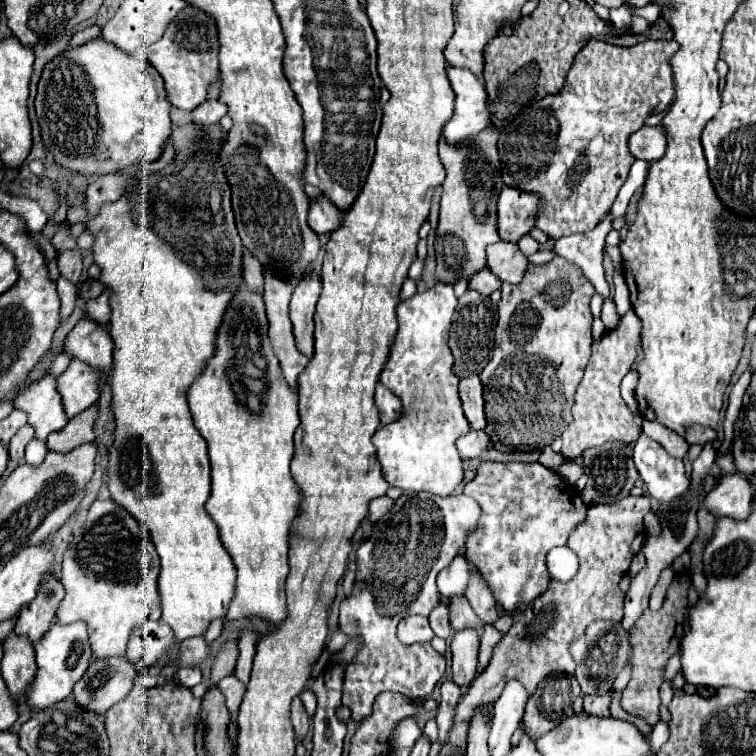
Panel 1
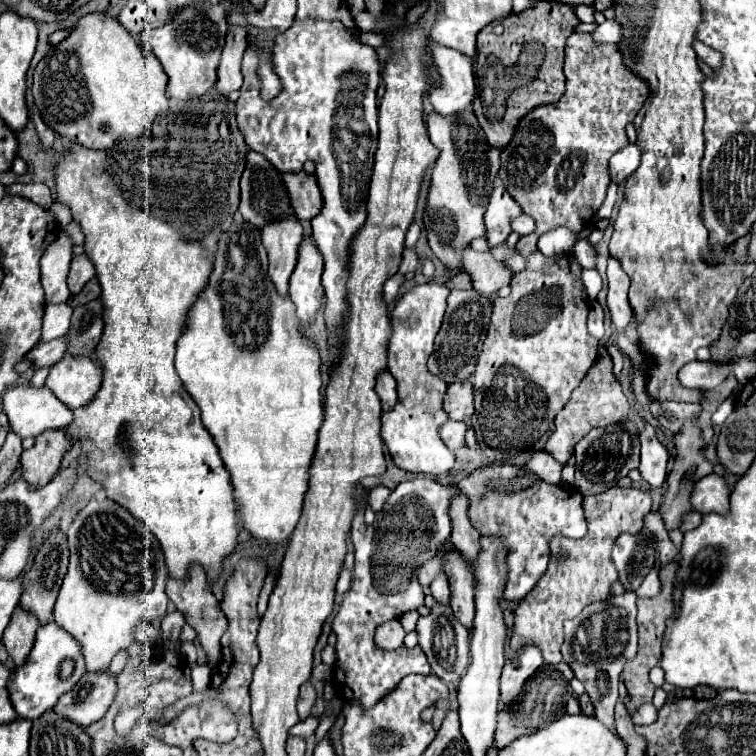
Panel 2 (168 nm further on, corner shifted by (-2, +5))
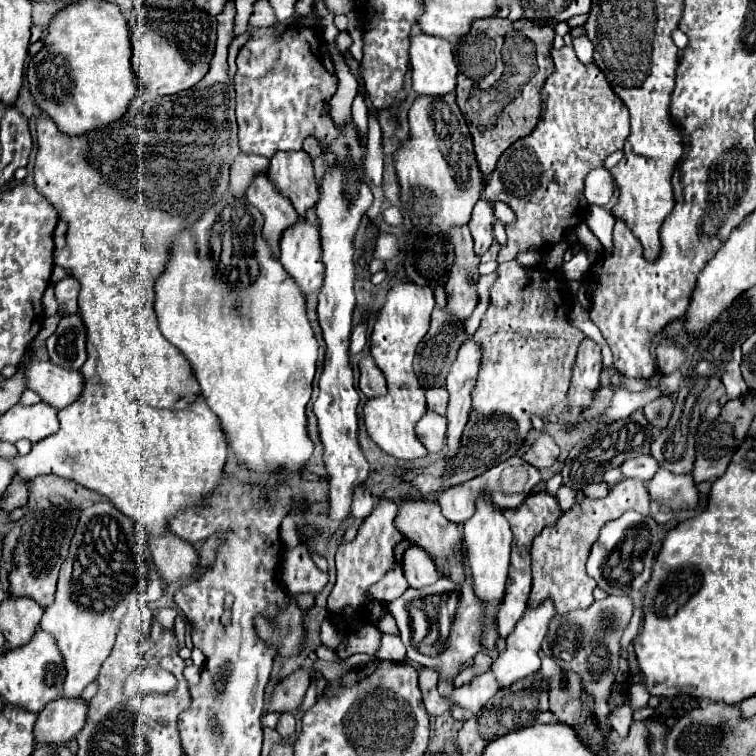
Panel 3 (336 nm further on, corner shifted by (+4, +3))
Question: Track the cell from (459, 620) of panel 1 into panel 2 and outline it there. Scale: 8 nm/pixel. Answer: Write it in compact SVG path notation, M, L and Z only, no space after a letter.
M437 574L429 588L431 588L431 596L433 596L435 600L439 600L439 602L449 602L451 592L449 592L449 582L447 582L445 574Z

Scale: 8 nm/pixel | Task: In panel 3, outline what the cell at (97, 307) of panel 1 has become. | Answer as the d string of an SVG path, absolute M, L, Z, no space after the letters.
M81 314L61 318L57 330L47 338L47 354L49 360L67 370L79 370L85 360L85 342L87 342L87 328L81 320Z

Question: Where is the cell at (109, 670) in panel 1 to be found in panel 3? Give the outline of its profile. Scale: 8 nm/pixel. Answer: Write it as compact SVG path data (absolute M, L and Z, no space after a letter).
M53 700L47 704L35 724L35 740L43 744L65 744L75 738L87 720L89 704L79 700Z

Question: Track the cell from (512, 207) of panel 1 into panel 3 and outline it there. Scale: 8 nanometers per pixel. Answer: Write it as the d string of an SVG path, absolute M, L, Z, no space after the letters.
M481 198L475 208L473 216L469 222L469 230L475 240L475 254L485 254L493 242L493 222L495 222L495 212L493 212L493 200Z

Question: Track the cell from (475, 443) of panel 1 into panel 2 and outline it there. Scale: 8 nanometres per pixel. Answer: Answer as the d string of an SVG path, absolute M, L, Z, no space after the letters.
M447 420L441 428L439 428L439 436L445 442L445 446L449 450L457 450L463 448L463 438L465 438L465 422L455 422L455 420Z

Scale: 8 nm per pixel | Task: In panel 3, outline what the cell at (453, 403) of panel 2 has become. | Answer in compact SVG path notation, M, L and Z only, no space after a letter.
M429 388L429 390L425 392L425 396L427 396L427 406L429 406L429 410L445 416L449 392L447 392L445 388Z

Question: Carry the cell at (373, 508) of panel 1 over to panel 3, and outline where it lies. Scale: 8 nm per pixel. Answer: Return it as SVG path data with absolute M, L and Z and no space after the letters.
M359 486L353 494L353 506L351 506L351 514L357 520L365 520L375 506L375 498L371 494L371 490L367 486Z

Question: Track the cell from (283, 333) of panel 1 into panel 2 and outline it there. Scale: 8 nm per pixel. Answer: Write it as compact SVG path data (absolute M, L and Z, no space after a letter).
M283 216L263 226L263 246L269 254L269 274L277 290L287 298L289 278L295 270L297 248L303 240L303 226L297 218Z

